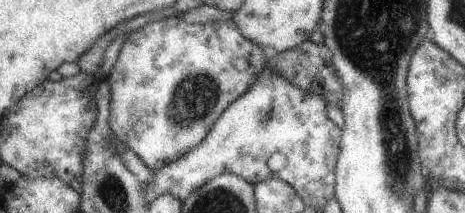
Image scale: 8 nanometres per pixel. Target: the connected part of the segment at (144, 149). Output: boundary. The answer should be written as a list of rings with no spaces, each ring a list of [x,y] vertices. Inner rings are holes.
[[[168,17],[160,21],[150,22],[140,29],[136,29],[125,40],[114,65],[110,69],[108,78],[103,84],[105,100],[109,104],[109,127],[116,137],[119,138],[138,158],[146,164],[151,171],[160,170],[163,166],[177,161],[184,154],[189,153],[195,146],[207,137],[213,124],[222,116],[229,104],[232,104],[240,95],[243,95],[252,86],[265,68],[269,54],[259,44],[248,40],[236,26],[232,19],[226,21],[208,21],[205,24],[188,23],[178,17]]]

